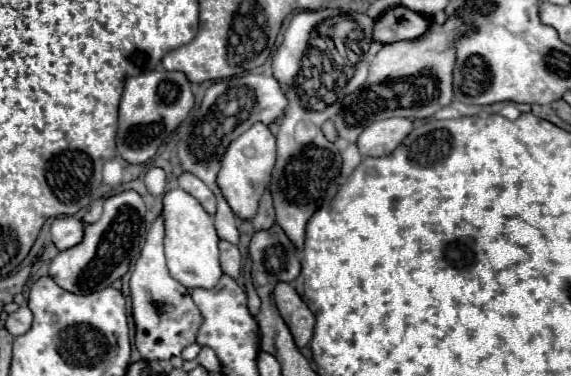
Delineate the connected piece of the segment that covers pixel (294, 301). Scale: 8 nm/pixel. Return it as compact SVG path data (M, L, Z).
M278 282L274 288L274 300L278 306L280 316L284 318L286 326L290 328L294 342L298 348L304 348L312 340L314 330L314 314L306 306L306 302L298 296L292 284Z

